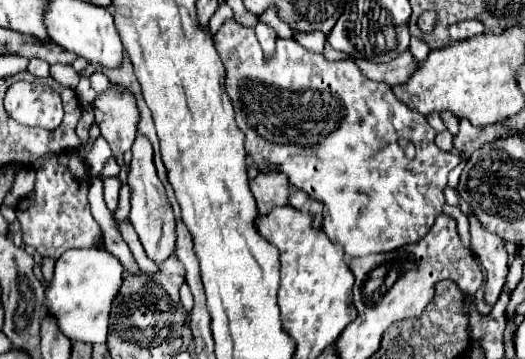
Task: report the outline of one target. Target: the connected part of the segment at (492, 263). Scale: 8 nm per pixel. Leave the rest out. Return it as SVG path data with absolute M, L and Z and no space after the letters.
M472 211L468 219L470 219L470 249L474 257L480 259L486 271L486 303L494 305L508 275L508 253L504 249L504 239L500 239L496 233L484 231L484 227L480 227L480 221Z

